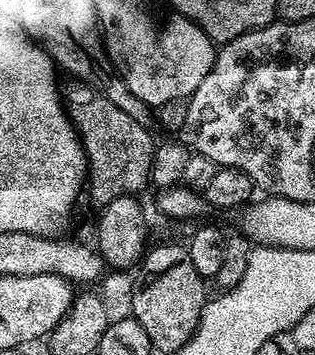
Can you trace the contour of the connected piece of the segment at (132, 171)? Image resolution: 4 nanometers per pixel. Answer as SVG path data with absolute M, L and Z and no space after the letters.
M68 83L62 89L62 100L68 116L72 118L72 126L80 136L80 142L84 145L84 154L88 160L88 175L86 178L86 193L92 196L96 207L109 205L119 197L140 195L144 188L150 185L150 167L152 166L152 154L154 152L154 140L148 134L149 128L126 115L122 107L114 107L106 95L99 93L91 85L83 83Z

